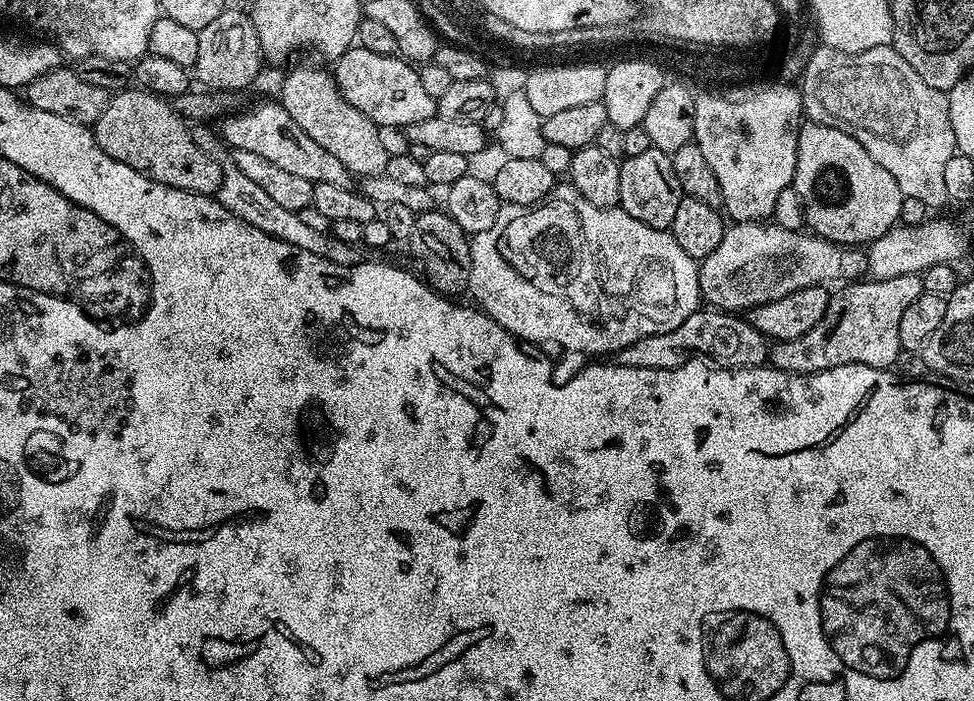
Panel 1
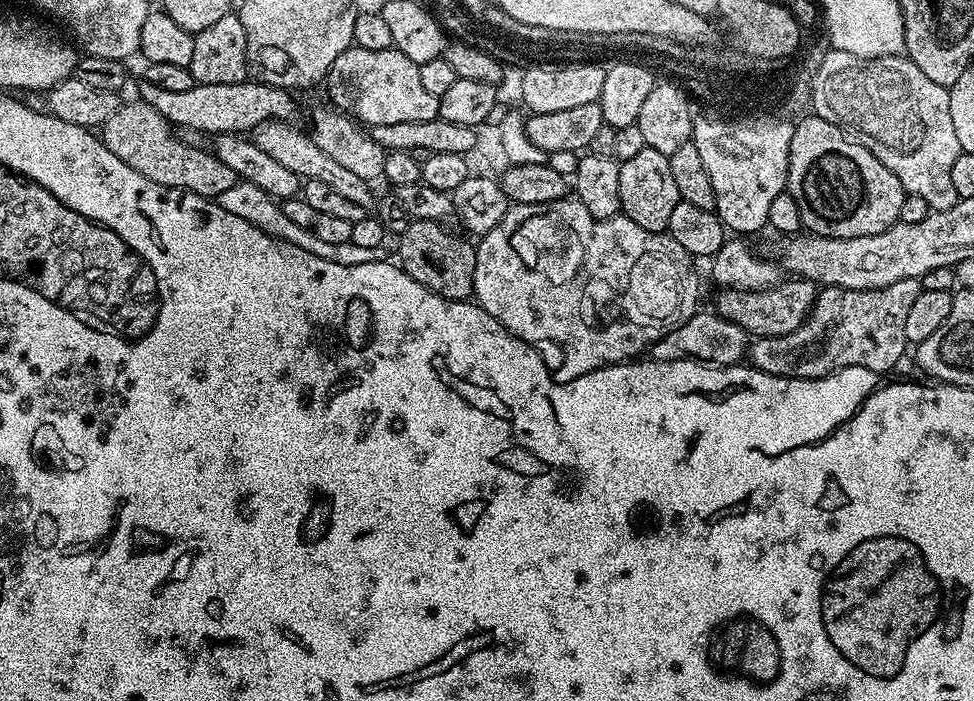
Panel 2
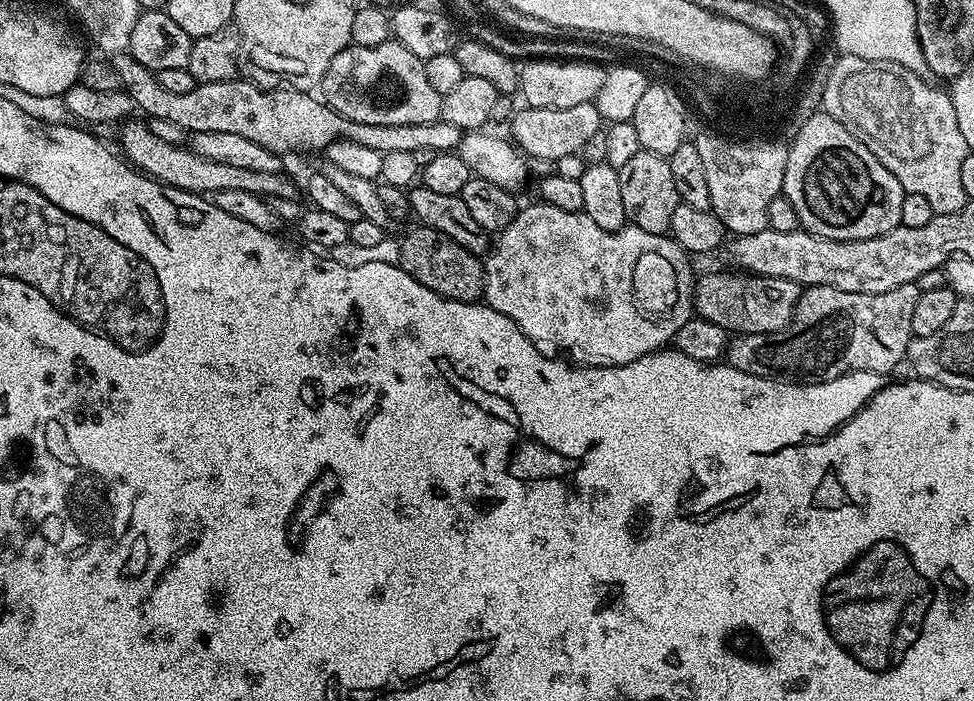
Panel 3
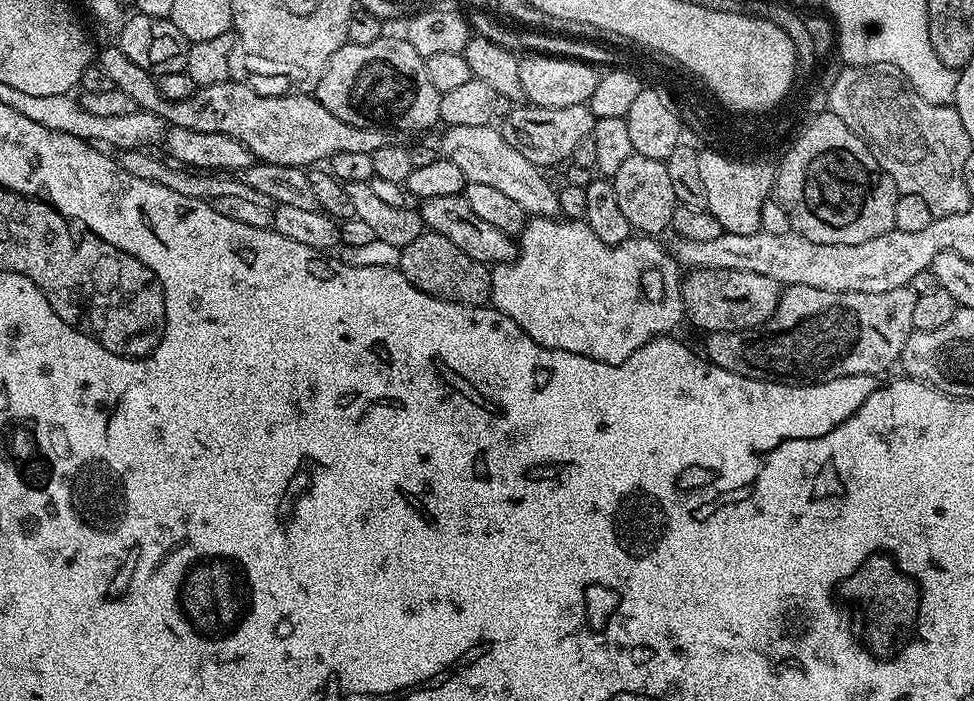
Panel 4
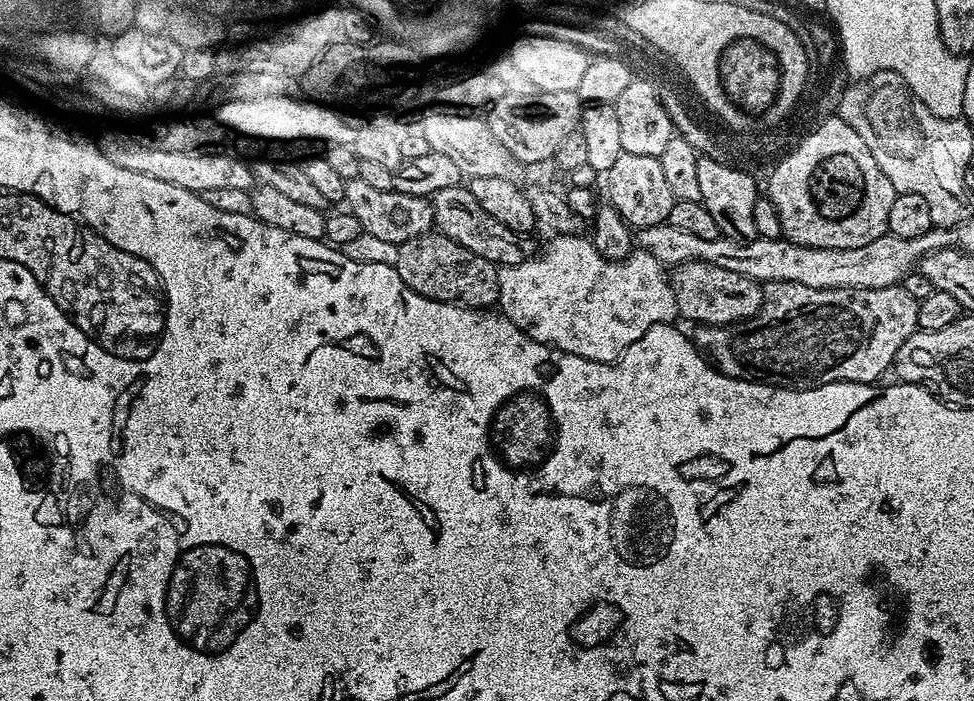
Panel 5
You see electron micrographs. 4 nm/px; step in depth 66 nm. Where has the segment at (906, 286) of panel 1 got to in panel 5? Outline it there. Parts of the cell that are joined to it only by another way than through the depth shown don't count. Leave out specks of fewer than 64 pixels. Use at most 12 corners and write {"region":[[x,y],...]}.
{"region":[[777,280],[694,343],[782,388],[875,385],[918,329],[895,288]]}

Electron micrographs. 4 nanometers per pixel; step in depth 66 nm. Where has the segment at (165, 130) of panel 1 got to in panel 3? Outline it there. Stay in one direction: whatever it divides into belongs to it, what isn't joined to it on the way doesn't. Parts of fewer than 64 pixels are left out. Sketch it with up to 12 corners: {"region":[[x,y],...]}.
{"region":[[129,119],[119,151],[161,184],[288,200],[280,172],[210,162]]}

